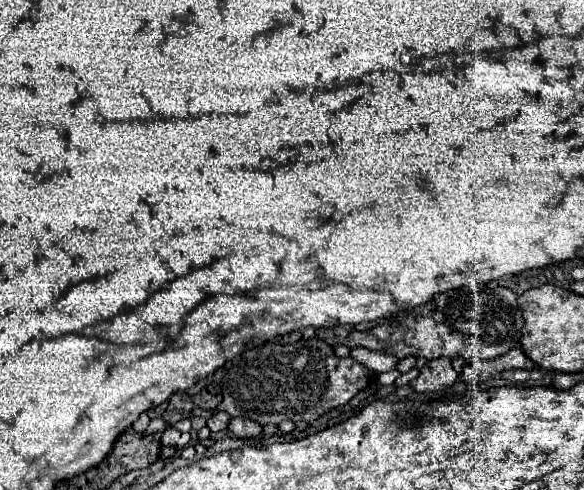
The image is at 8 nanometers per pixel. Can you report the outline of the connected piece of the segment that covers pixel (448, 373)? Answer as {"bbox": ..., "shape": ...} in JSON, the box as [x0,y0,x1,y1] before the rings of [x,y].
{"bbox":[410,357,458,393],"shape":[[[442,357],[442,359],[428,361],[420,369],[420,375],[410,383],[410,387],[414,391],[420,391],[420,393],[440,391],[440,389],[446,389],[446,387],[454,385],[456,379],[458,379],[458,373],[452,369],[450,359]]]}

